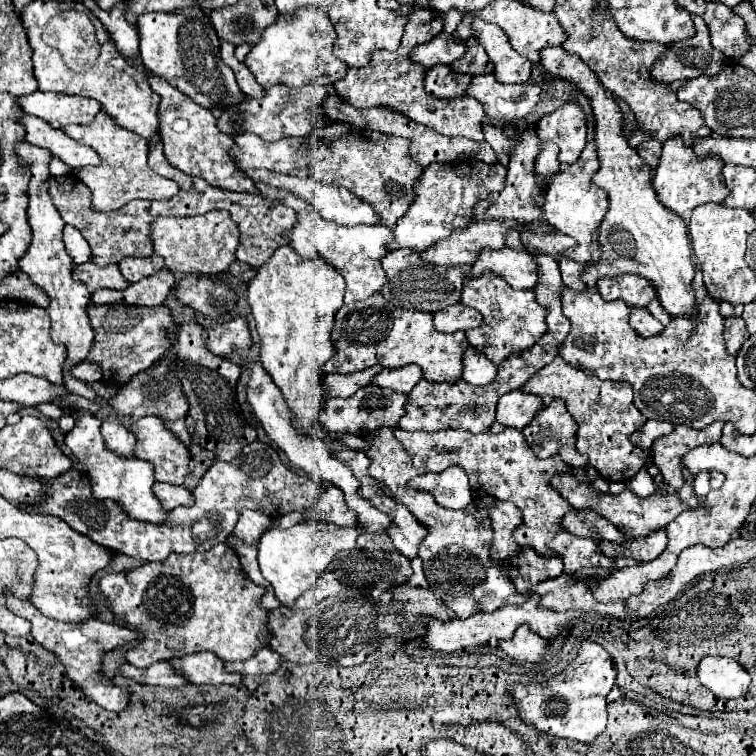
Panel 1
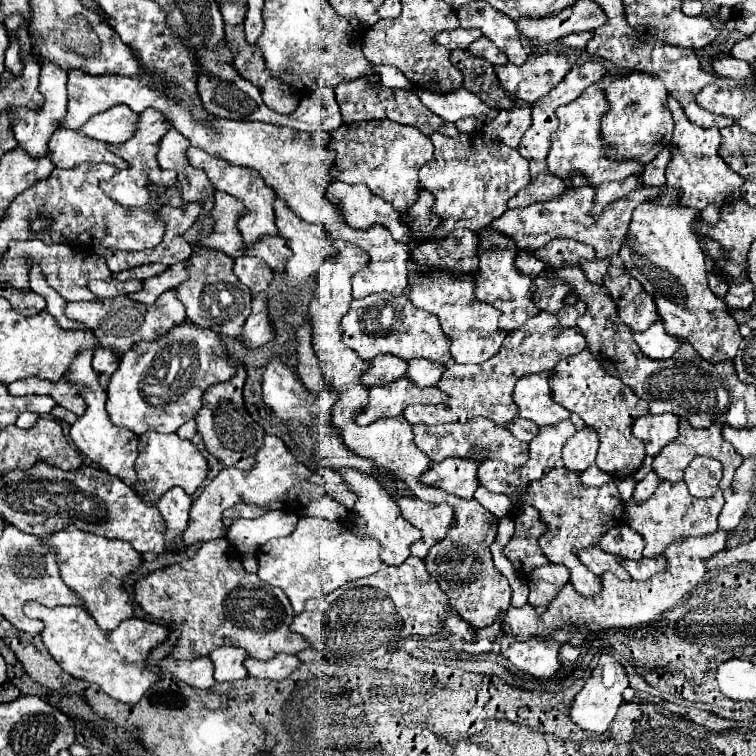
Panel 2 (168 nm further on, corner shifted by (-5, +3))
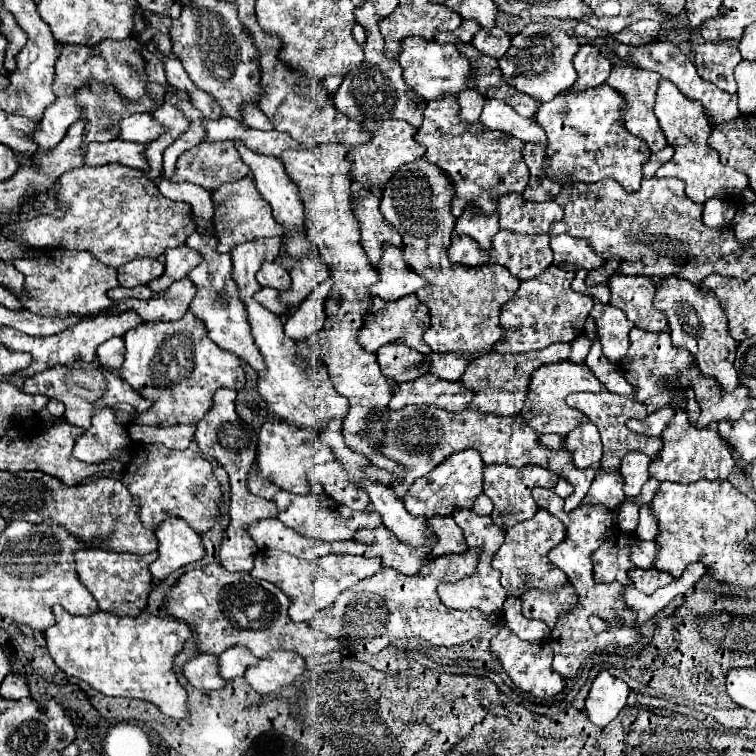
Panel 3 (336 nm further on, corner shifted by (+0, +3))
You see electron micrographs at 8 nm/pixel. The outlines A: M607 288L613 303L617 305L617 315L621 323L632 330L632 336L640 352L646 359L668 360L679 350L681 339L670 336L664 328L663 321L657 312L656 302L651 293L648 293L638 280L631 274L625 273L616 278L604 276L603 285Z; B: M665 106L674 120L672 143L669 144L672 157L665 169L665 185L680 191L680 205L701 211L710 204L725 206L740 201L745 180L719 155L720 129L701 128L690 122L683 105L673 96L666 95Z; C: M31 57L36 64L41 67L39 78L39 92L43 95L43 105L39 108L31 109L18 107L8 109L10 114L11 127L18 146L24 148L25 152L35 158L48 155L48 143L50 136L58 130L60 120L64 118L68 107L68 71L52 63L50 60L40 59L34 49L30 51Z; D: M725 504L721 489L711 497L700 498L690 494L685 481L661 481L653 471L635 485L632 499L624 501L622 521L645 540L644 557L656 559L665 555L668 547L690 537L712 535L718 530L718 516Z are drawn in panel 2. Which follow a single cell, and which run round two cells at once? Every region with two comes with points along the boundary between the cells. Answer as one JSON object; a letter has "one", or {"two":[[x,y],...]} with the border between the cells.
{"A":{"two":[[660,319],[641,331],[632,331]]},"B":"one","C":"one","D":{"two":[[661,481],[646,500],[641,503],[635,503],[631,500]]}}

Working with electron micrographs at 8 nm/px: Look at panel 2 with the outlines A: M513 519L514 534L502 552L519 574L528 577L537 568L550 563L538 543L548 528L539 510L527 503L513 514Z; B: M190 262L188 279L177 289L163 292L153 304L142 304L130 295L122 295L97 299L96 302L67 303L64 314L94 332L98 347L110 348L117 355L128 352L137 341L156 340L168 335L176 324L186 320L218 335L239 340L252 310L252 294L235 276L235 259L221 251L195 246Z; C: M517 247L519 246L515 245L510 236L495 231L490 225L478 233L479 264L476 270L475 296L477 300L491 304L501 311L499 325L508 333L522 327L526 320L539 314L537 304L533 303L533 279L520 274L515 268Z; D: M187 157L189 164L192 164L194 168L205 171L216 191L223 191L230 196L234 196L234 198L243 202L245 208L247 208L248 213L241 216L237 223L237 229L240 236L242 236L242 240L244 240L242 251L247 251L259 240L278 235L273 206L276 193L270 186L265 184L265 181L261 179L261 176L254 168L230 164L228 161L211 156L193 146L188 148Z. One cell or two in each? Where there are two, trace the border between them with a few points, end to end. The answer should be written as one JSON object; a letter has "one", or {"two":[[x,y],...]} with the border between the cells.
{"A":"one","B":{"two":[[176,289],[178,299],[184,305],[185,317],[187,319]]},"C":"one","D":"one"}

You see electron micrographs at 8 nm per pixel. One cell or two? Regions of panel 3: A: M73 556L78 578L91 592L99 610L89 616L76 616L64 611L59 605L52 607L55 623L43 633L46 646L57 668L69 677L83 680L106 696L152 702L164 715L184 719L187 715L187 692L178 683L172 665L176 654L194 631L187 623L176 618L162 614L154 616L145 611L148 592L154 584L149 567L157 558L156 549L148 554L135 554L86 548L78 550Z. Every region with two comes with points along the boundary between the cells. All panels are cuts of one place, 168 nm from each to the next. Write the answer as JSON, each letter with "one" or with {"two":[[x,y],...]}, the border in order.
{"A":{"two":[[99,610],[101,609],[120,617],[135,617],[144,611]]}}

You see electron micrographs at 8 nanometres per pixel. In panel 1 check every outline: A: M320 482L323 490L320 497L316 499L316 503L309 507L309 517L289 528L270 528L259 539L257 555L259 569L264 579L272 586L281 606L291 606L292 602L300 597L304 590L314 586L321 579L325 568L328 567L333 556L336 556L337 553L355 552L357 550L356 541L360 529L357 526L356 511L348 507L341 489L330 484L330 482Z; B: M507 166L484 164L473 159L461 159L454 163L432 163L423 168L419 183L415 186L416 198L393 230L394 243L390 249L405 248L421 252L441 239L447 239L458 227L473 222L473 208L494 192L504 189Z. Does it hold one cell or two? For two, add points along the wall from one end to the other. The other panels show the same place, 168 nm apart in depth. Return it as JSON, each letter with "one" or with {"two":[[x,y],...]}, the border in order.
{"A":{"two":[[304,520],[325,521],[331,522],[336,526],[357,528]]},"B":"one"}

